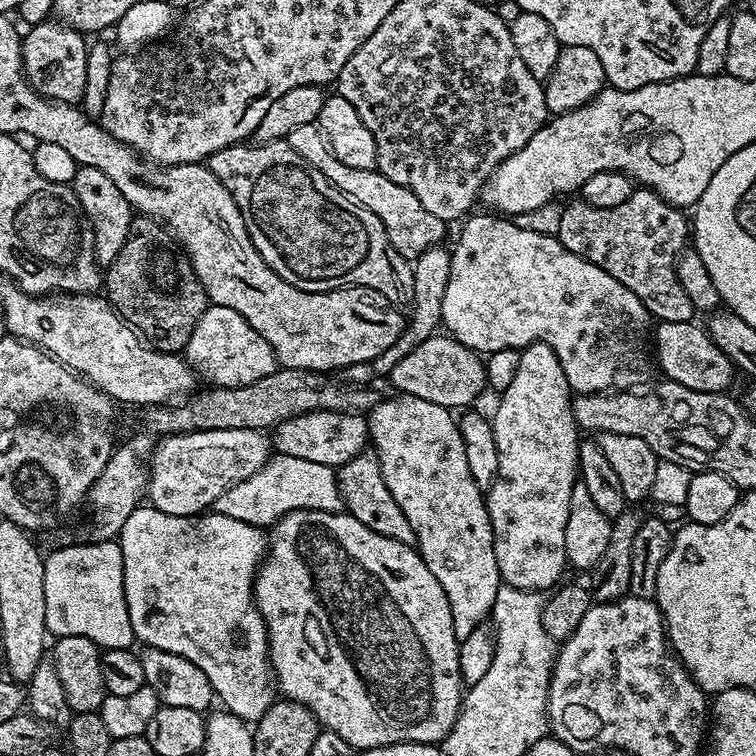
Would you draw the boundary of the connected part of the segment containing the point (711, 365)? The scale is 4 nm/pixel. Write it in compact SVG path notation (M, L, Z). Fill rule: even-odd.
M660 322L654 328L654 360L664 371L667 379L678 382L682 386L690 386L690 390L702 390L703 392L723 392L729 386L734 369L732 363L714 346L714 342L708 336L703 327L696 322Z

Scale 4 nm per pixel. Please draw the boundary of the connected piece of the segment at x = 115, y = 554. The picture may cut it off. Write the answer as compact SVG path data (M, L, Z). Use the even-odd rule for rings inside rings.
M119 541L83 543L45 555L46 631L56 638L90 638L102 650L131 649L136 639L126 608L124 559Z

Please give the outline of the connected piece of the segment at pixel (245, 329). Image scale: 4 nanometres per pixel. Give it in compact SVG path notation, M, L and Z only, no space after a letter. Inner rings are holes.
M217 304L209 306L202 318L198 318L198 326L194 326L194 334L190 334L190 342L182 355L203 379L204 376L208 379L209 385L217 388L250 386L250 382L274 374L278 367L270 342L266 342L266 338L238 314L238 310Z

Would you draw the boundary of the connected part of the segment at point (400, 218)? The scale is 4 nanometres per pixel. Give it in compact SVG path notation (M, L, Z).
M316 124L298 126L298 130L288 135L286 142L294 150L294 154L302 154L302 158L306 158L306 162L310 162L310 166L314 166L314 170L318 170L318 174L325 176L335 188L342 190L342 194L366 206L370 214L378 217L394 250L398 250L398 254L402 254L408 261L415 261L427 248L439 245L443 241L440 239L444 236L445 221L434 218L434 214L430 214L430 210L426 210L426 206L418 202L411 190L406 186L398 186L398 182L390 182L390 178L383 176L376 168L354 170L354 166L342 166L342 162L334 158L328 140Z

